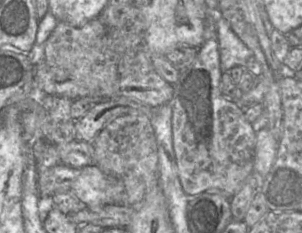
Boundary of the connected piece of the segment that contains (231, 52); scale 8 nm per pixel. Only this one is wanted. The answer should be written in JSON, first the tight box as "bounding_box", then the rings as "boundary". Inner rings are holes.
{"bounding_box":[216,17,253,73],"boundary":[[[223,17],[216,21],[216,34],[222,73],[234,66],[244,67],[247,59],[253,53],[234,33],[230,24]]]}

